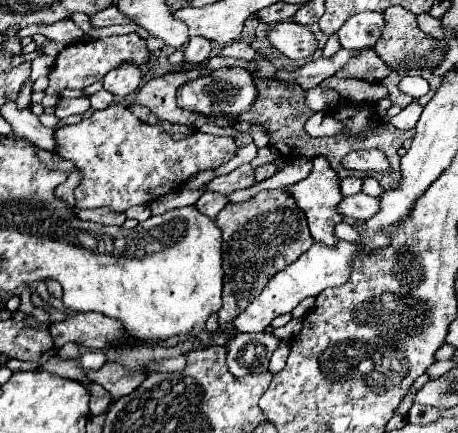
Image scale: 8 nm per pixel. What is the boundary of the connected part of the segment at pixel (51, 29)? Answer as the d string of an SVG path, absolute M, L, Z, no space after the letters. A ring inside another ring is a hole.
M62 19L62 21L54 23L54 25L30 25L30 27L24 27L24 29L20 29L20 31L16 33L16 37L18 37L18 39L22 39L22 37L32 37L34 33L42 33L42 35L46 35L46 37L52 39L52 41L64 41L64 43L70 43L72 39L84 35L84 33L74 25L72 19Z

